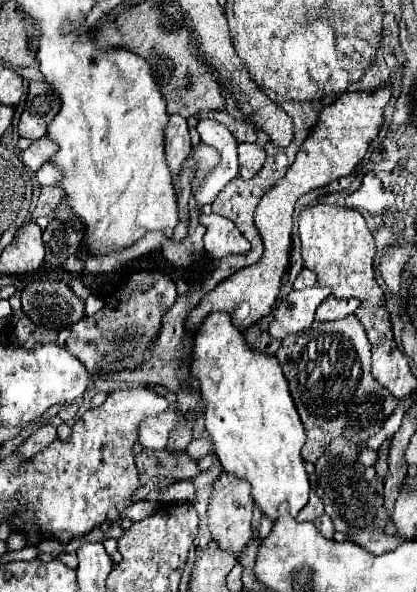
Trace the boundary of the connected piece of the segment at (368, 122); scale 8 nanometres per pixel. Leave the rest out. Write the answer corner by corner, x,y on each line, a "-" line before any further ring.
384,85
384,89
376,89
370,93
364,93
364,91
342,93
332,105
326,105
320,111
318,121
316,121
312,133
308,135
308,139
304,141
302,149
298,151
294,163
290,165
286,175
260,199
256,211
254,211
254,223
264,241
264,255
260,257
258,263
232,273
228,279
218,283
210,293
206,293
202,297
202,301
190,313
190,317
186,321
190,333
196,333
202,319
212,311
232,313
232,323
240,331
258,323
262,317
266,317
272,311
272,305
274,305
280,285
282,285
282,275
284,275
284,271
288,267
288,259
290,259
294,203
298,201
300,195
312,191
312,189
324,187
330,181
352,173
352,169
366,155
370,141
378,135
378,131
384,123
384,107
390,101
390,95
392,95
390,85

